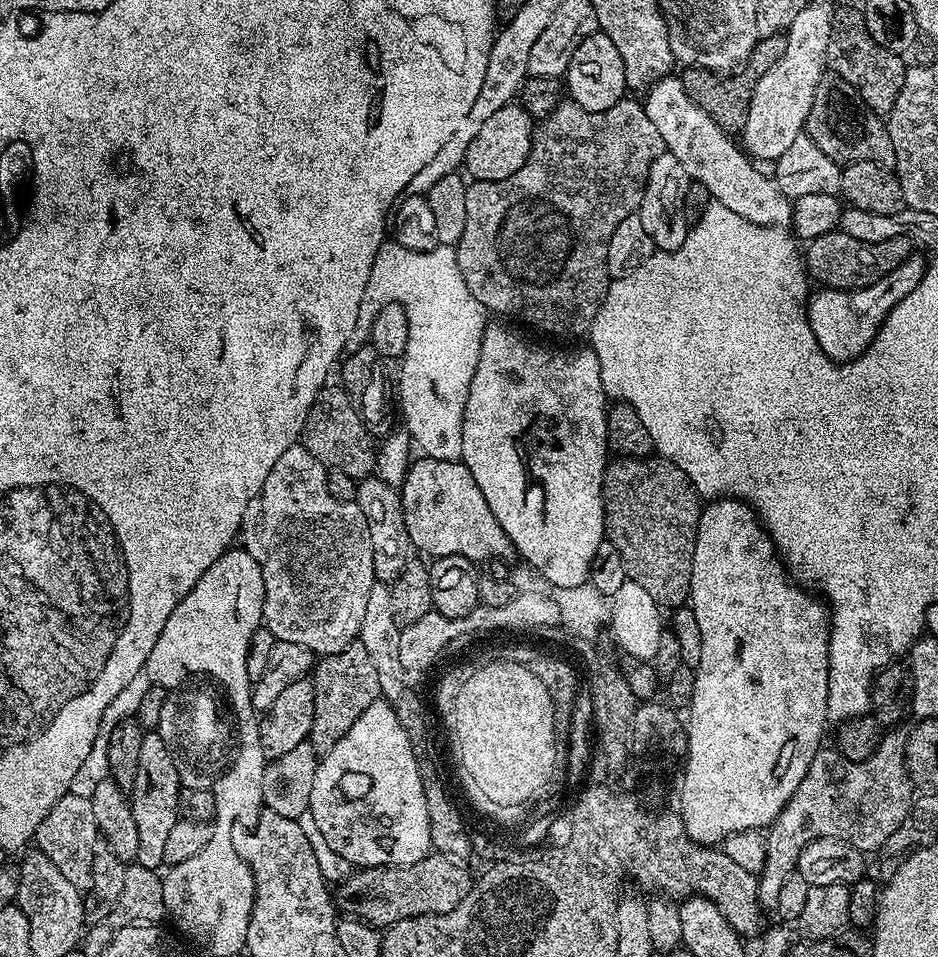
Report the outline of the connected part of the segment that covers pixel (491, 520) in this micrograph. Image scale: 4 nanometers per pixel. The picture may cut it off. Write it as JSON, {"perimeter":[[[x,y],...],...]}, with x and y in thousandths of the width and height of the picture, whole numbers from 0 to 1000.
{"perimeter":[[[449,475],[447,480],[438,482],[432,504],[424,511],[433,558],[437,558],[440,574],[445,578],[453,577],[456,583],[491,581],[504,587],[547,584],[548,574],[544,562],[537,557],[535,550],[531,550],[531,541],[527,541],[527,533],[522,533],[522,525],[514,520],[514,512],[510,512],[510,504],[505,504],[505,495],[501,495],[498,487],[490,481],[468,481],[454,475]]]}

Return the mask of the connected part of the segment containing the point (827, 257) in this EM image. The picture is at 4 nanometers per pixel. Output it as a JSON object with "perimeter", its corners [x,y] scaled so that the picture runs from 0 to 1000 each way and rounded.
{"perimeter":[[[892,240],[876,245],[876,249],[860,252],[855,271],[860,287],[869,296],[871,293],[871,298],[907,303],[922,301],[947,288],[949,282],[957,279],[966,269],[973,266],[973,263],[974,253],[965,247],[945,249],[945,253],[915,253],[915,249],[906,249],[906,245]]]}

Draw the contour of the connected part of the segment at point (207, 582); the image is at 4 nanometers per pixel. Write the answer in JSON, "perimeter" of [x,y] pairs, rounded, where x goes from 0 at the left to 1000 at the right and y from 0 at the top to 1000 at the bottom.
{"perimeter":[[[248,571],[236,579],[232,587],[211,604],[207,617],[186,633],[186,642],[177,646],[156,701],[163,715],[188,721],[200,702],[223,702],[238,722],[244,723],[252,740],[256,740],[258,765],[277,769],[275,745],[269,738],[269,712],[260,704],[260,689],[267,667],[279,654],[281,646],[281,609],[279,596],[258,571]]]}

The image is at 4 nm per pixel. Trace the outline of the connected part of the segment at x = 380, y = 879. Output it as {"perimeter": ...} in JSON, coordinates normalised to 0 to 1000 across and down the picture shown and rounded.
{"perimeter":[[[457,892],[446,901],[413,907],[384,907],[375,916],[361,925],[360,945],[368,954],[396,966],[402,972],[415,970],[420,963],[429,963],[442,957],[477,955],[497,938],[505,926],[502,915],[489,898],[470,892]]]}

